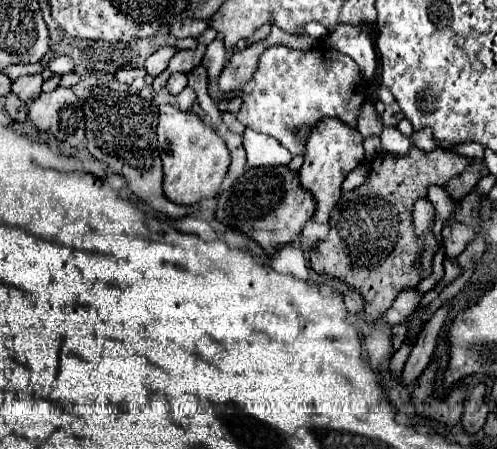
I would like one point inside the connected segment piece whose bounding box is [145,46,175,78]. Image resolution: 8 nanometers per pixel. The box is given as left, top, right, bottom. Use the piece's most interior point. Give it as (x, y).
(157, 62)

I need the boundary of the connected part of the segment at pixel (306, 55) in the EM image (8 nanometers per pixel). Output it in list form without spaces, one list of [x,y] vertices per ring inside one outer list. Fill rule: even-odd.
[[[279,44],[261,54],[253,78],[229,96],[237,96],[243,102],[237,112],[237,120],[243,126],[275,138],[293,156],[303,156],[305,134],[299,132],[301,128],[311,130],[323,118],[339,118],[347,126],[357,128],[357,118],[365,104],[364,86],[359,84],[359,66],[349,56],[329,46],[317,46],[301,52]]]

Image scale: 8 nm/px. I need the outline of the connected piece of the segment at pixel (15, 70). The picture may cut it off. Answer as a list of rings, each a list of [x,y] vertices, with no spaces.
[[[15,64],[15,66],[7,68],[7,70],[5,70],[5,74],[7,74],[11,80],[15,80],[15,78],[19,78],[19,76],[39,74],[41,70],[43,70],[43,68],[41,68],[41,64]]]

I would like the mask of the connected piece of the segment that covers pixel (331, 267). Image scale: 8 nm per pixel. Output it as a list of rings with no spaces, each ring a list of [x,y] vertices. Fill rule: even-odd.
[[[415,146],[407,156],[377,154],[371,162],[369,178],[359,188],[341,196],[329,220],[327,240],[319,242],[317,252],[311,254],[311,268],[359,292],[365,304],[367,324],[379,320],[391,308],[399,292],[415,288],[421,278],[431,274],[437,238],[433,232],[427,232],[425,244],[419,244],[411,222],[413,204],[417,198],[427,196],[431,184],[443,186],[447,180],[467,170],[469,164],[469,158],[443,148],[425,152]],[[417,254],[421,254],[423,270],[413,268]]]

